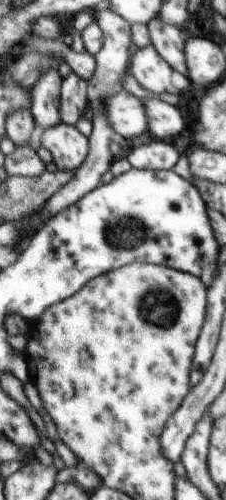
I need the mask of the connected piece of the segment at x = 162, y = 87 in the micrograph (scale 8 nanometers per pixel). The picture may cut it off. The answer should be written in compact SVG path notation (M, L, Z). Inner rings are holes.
M149 45L135 50L130 72L143 88L163 95L167 92L172 93L175 89L173 86L175 70L171 63L165 62L154 46Z

